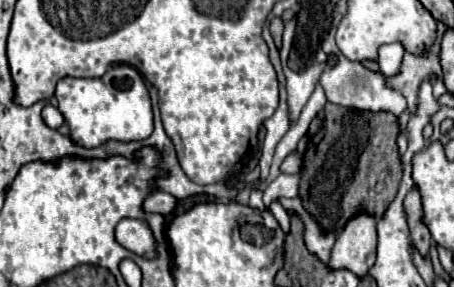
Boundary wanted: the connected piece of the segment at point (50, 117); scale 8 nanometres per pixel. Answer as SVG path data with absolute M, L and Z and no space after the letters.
M47 104L47 106L43 108L41 116L43 116L45 124L47 124L49 128L53 128L53 130L57 130L59 126L63 126L63 122L65 122L65 118L61 116L61 112L59 112L55 106L51 106L51 104Z

